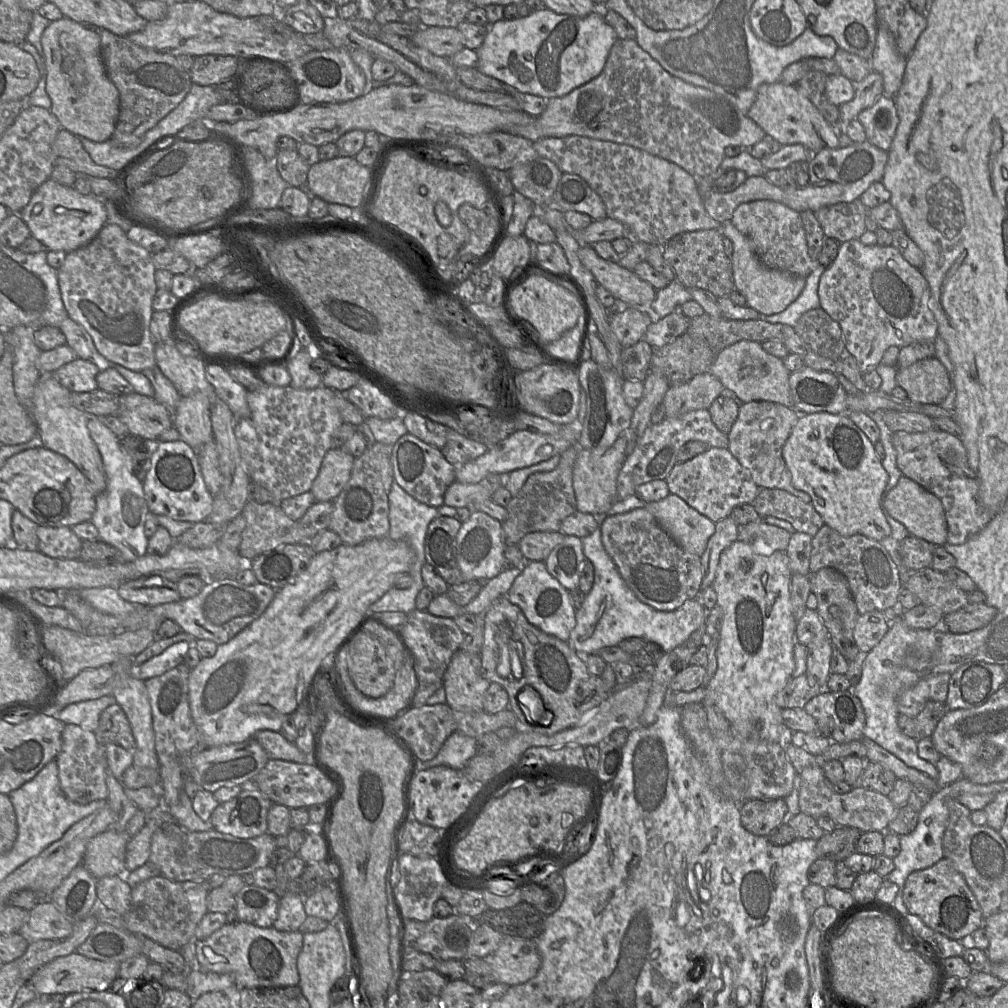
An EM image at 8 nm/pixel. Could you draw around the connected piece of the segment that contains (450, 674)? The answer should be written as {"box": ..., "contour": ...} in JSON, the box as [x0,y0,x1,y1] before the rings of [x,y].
{"box":[443,651,489,711],"contour":[[[456,651],[443,676],[446,703],[454,711],[483,711],[483,697],[489,685],[481,675],[480,655]]]}

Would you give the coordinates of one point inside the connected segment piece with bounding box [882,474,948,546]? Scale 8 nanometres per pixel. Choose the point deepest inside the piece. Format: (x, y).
(921, 512)

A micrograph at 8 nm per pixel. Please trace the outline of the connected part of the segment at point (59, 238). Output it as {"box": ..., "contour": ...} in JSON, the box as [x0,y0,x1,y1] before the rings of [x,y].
{"box":[19,178,107,252],"contour":[[[49,178],[45,182],[43,182],[33,193],[31,196],[30,201],[28,204],[19,212],[19,216],[22,218],[22,220],[26,223],[27,227],[30,230],[30,234],[35,237],[37,240],[39,240],[46,248],[47,251],[64,251],[64,252],[71,252],[73,250],[76,250],[87,243],[89,243],[102,229],[102,227],[106,224],[107,222],[107,212],[106,212],[106,207],[100,200],[100,198],[105,198],[105,197],[96,197],[92,193],[88,195],[83,195],[79,193],[74,187],[69,187],[69,186],[64,186],[62,184],[59,184],[58,182],[54,181],[53,179]]]}

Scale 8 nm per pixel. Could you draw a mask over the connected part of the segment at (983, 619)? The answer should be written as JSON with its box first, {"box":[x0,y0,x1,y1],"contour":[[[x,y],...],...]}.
{"box":[942,603,997,634],"contour":[[[985,603],[967,604],[957,611],[944,615],[942,624],[951,633],[963,634],[987,626],[996,614],[997,609]]]}

